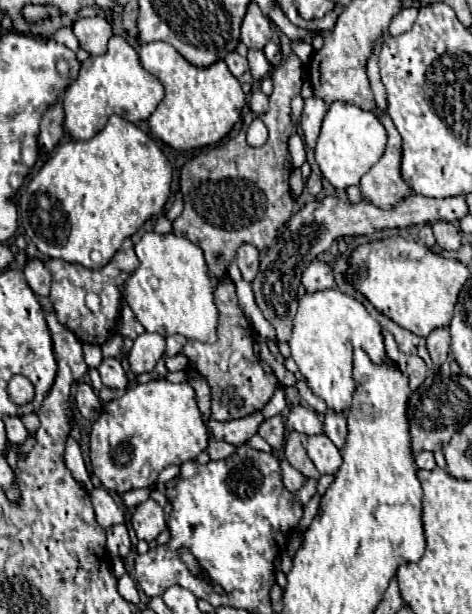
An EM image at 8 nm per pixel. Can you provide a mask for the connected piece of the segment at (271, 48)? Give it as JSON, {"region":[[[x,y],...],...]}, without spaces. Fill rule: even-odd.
{"region":[[[268,42],[268,44],[266,44],[266,48],[264,48],[264,54],[266,54],[268,62],[270,62],[274,68],[276,68],[276,66],[282,62],[282,60],[280,60],[280,58],[282,58],[282,54],[280,54],[280,48],[278,48],[274,42]]]}

